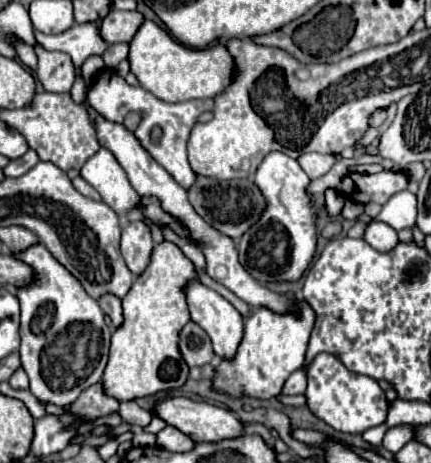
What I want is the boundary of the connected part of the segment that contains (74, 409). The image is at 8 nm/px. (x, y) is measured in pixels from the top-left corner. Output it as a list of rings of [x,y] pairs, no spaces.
[[[101,383],[91,385],[89,389],[85,389],[79,397],[79,401],[75,401],[75,405],[69,405],[67,409],[71,409],[71,413],[87,417],[87,419],[97,419],[109,413],[115,413],[119,409],[119,403],[113,397],[107,397],[103,393]]]

